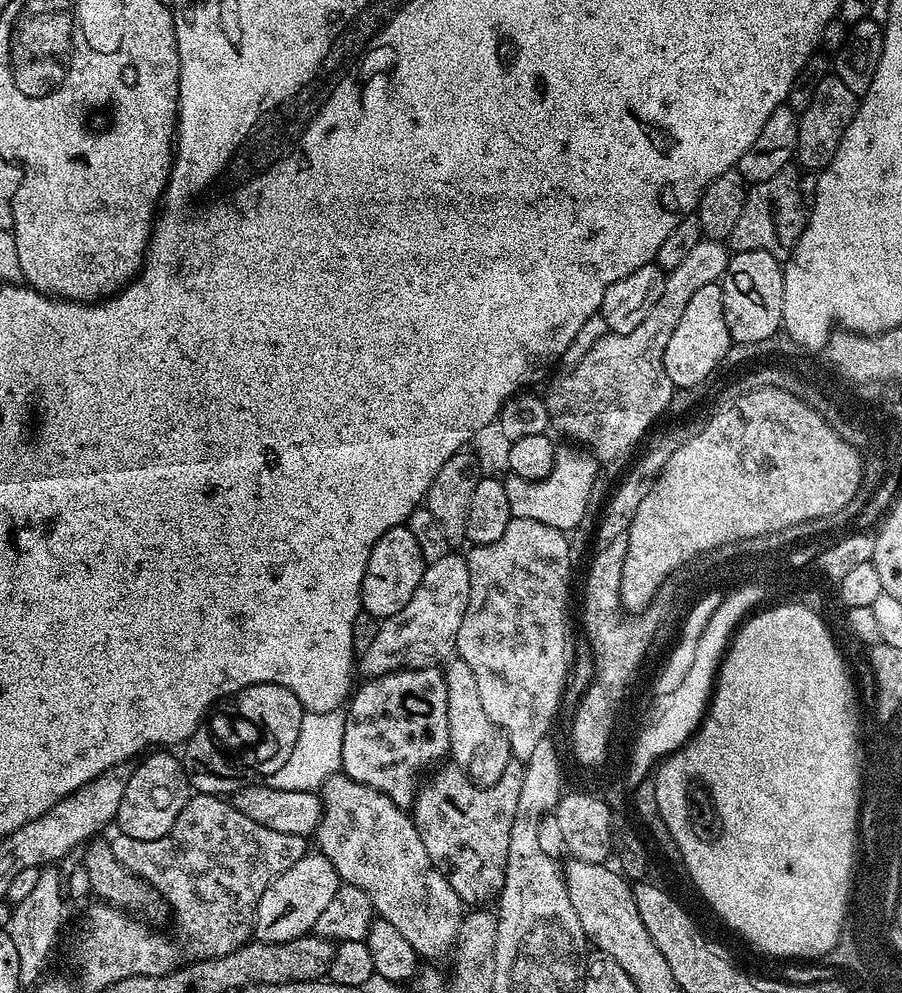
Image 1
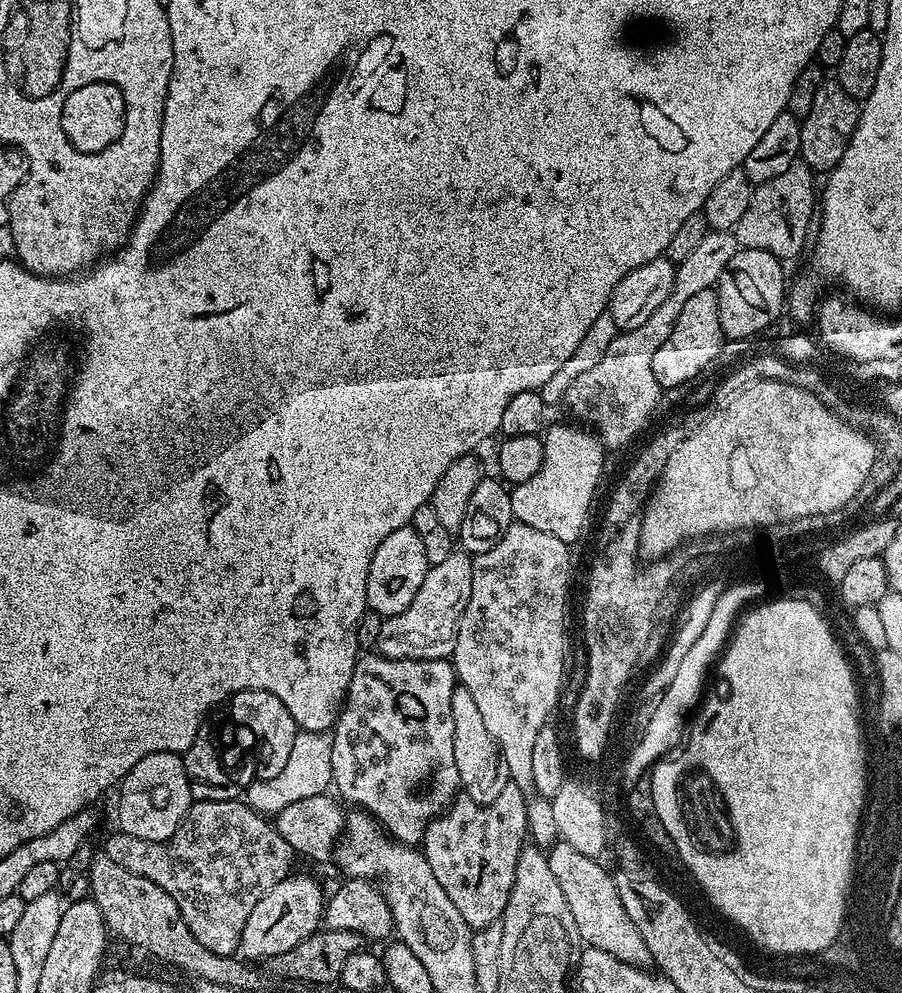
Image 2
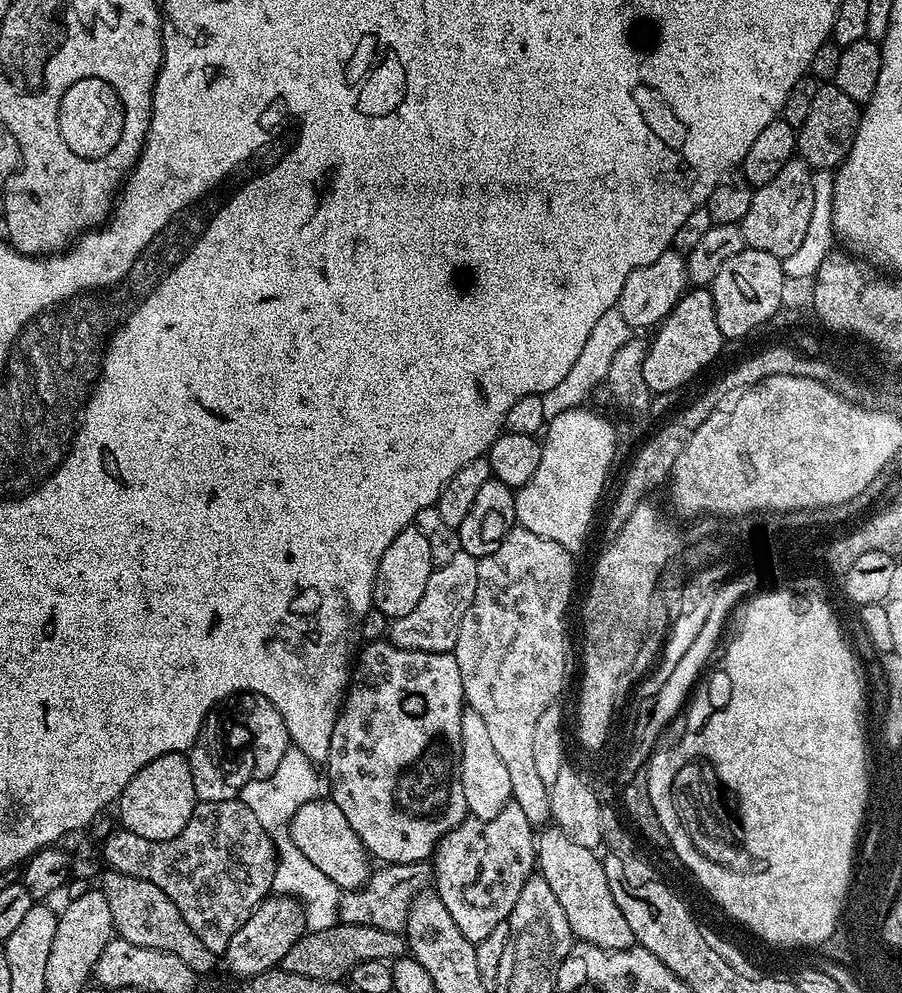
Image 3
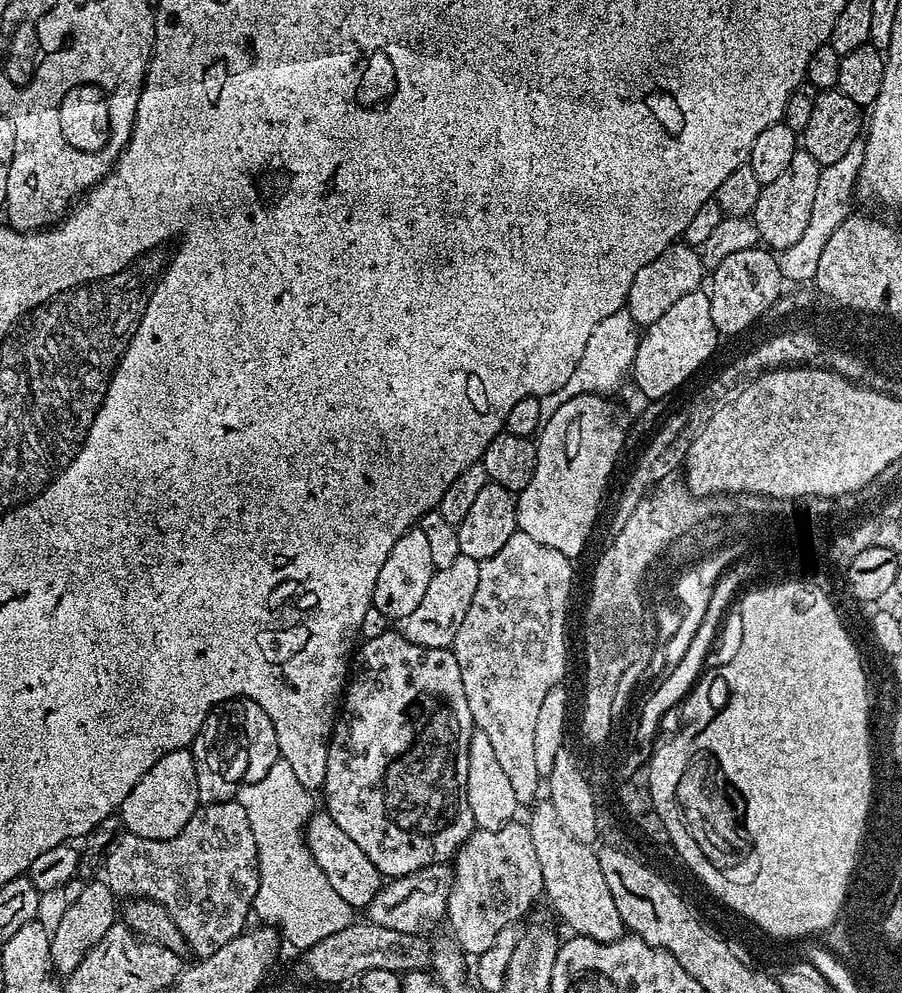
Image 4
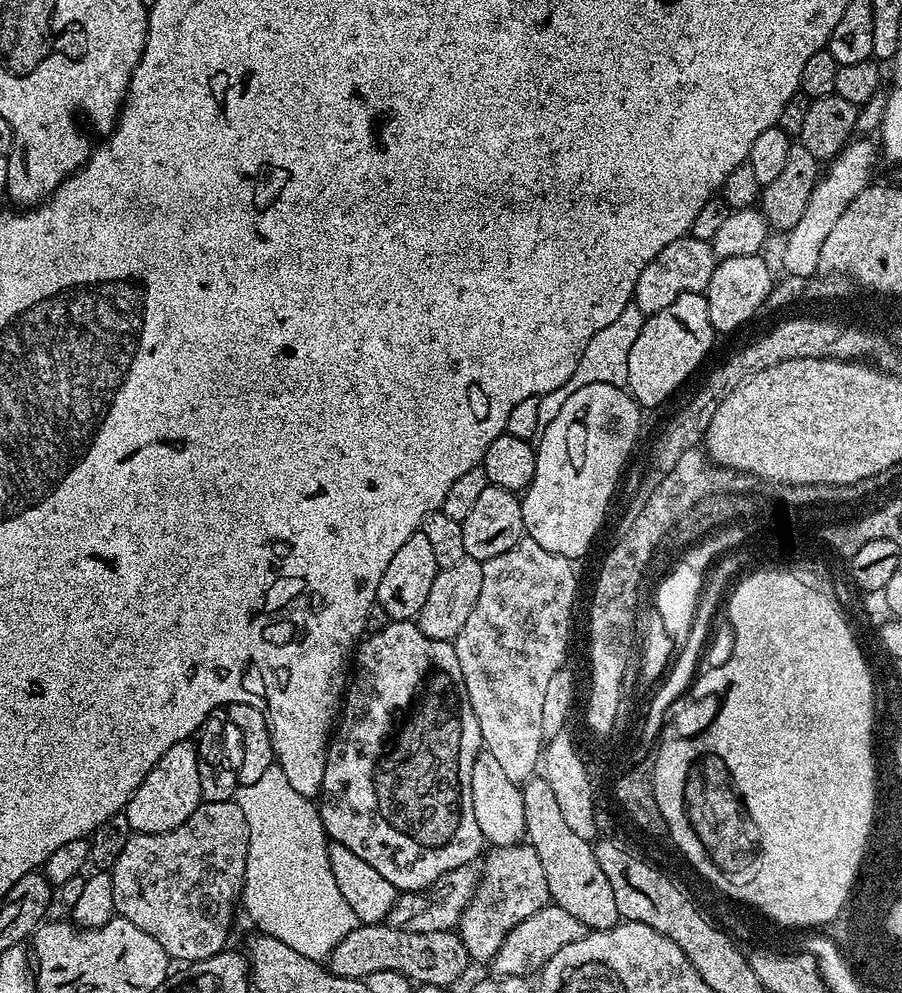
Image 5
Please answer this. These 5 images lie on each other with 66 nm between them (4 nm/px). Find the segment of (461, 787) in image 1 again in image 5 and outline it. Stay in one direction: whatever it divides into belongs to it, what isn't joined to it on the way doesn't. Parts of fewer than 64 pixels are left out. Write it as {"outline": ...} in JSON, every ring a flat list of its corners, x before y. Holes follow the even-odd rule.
{"outline":[[519,842,500,847,492,846,483,853,483,860,484,869,479,869,476,892,470,898,466,910,460,915,458,931,468,951,469,961,476,963,477,960,478,963,487,965,494,958,494,954,498,954,498,948,502,946,506,934,514,930,518,922,530,918,530,914,538,914,538,910,542,910,544,905,549,903,550,897,546,886,546,874,542,871,542,861,531,844]]}

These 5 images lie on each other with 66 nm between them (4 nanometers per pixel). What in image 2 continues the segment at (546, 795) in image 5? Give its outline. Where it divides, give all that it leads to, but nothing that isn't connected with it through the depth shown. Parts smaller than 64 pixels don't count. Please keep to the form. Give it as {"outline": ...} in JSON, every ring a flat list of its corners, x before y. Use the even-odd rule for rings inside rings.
{"outline":[[563,842,553,844,546,855,554,878,558,878,558,886,562,886,566,906,570,906,570,914,574,914,581,941,587,947,602,950,627,964,651,965,650,950,646,950,646,942,642,942,638,926,634,926,630,914,626,914,626,906,622,906,622,898,618,898,613,873,604,869,599,859,580,854]]}

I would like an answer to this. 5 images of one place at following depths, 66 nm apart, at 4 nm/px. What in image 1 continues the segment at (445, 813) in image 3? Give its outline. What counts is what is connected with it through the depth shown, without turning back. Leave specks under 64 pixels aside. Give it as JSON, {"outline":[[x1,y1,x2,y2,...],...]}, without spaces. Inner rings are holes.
{"outline":[[439,667,404,668,401,672,388,672,384,676,374,676,363,682,365,684,361,688,359,685,351,693,350,703,346,708,340,763,343,775,386,794,400,808,411,809,421,787,422,777,433,766,439,765,443,756,449,755,450,726,446,718,446,678]]}

